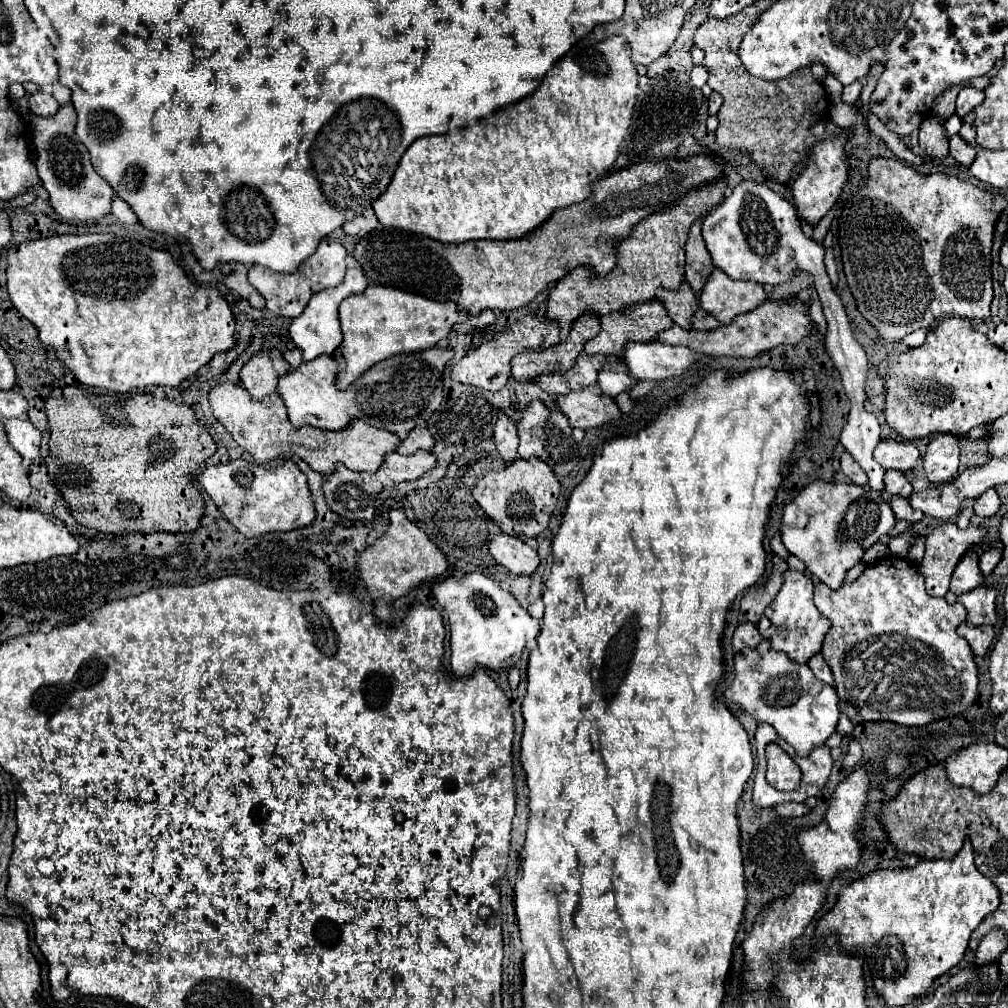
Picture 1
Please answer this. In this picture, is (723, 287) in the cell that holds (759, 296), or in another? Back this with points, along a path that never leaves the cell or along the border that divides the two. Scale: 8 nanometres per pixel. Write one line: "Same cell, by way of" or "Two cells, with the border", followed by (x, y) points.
Same cell, by way of (742, 289)

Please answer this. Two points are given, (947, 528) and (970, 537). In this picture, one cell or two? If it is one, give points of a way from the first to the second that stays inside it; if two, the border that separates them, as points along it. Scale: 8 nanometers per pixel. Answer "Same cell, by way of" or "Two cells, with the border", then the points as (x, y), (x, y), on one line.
Same cell, by way of (961, 537)

